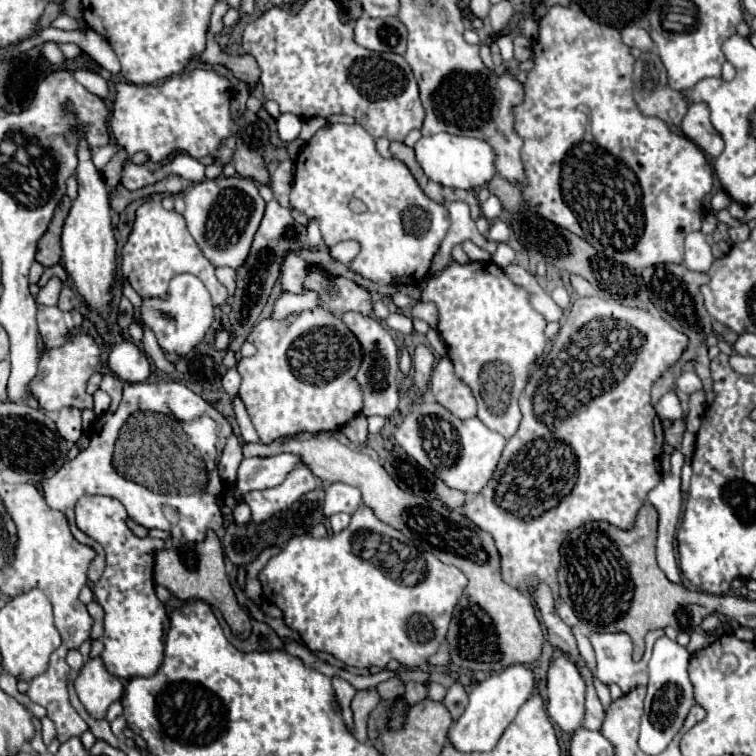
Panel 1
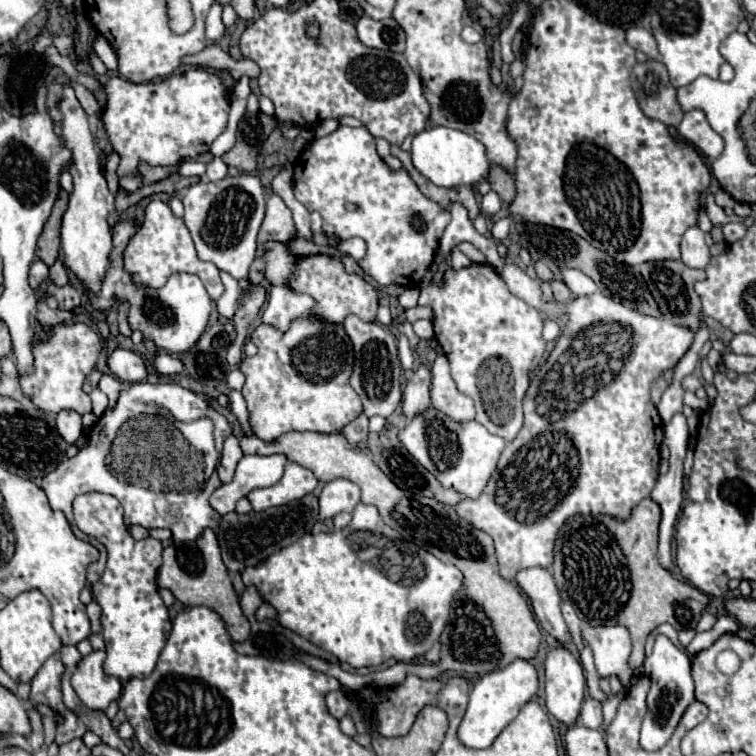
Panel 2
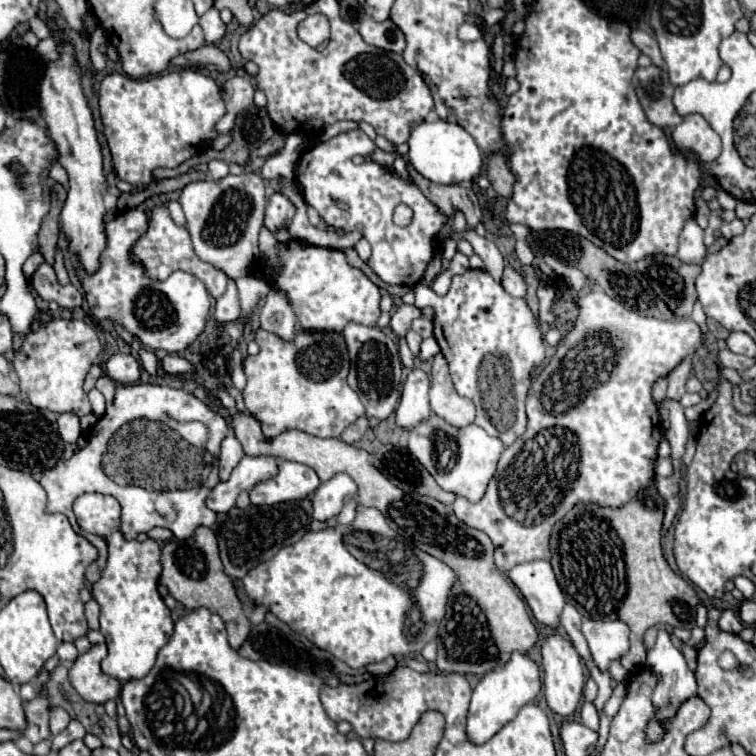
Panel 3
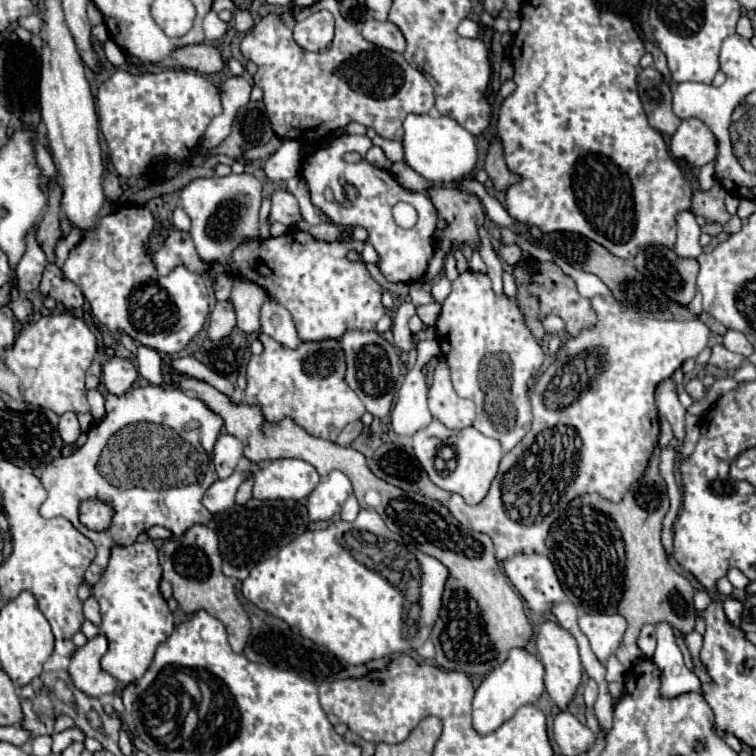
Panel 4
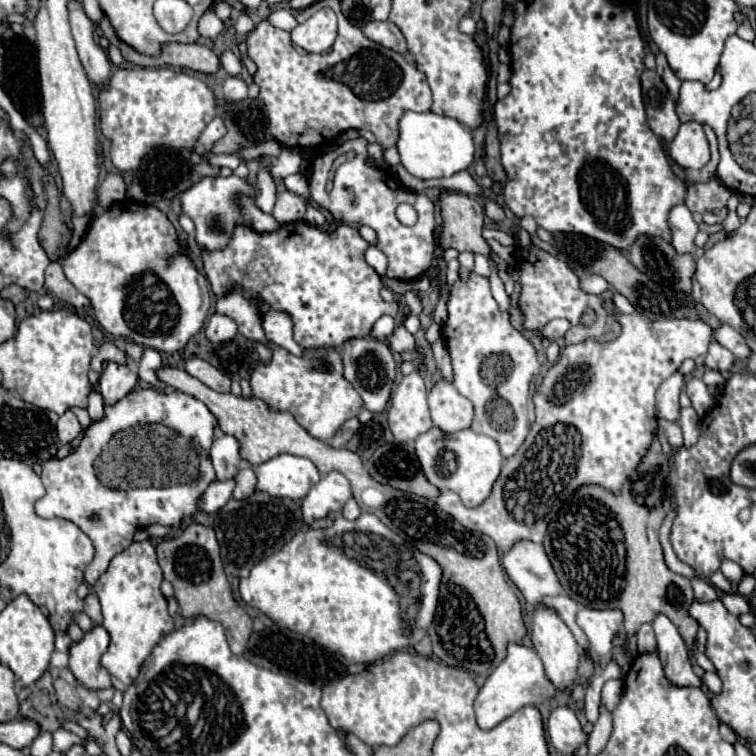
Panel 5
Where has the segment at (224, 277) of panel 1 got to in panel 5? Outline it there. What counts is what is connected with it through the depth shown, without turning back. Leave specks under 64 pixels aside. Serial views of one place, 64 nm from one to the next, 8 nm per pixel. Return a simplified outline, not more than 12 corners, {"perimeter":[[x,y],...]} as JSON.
{"perimeter":[[212,314],[206,324],[206,336],[236,336],[238,328],[232,318]]}

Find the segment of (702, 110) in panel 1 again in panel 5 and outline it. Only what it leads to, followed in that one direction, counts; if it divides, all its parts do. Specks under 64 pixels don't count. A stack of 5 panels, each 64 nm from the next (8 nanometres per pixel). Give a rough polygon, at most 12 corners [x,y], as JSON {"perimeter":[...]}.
{"perimeter":[[684,122],[670,142],[670,158],[684,170],[710,160],[700,122]]}

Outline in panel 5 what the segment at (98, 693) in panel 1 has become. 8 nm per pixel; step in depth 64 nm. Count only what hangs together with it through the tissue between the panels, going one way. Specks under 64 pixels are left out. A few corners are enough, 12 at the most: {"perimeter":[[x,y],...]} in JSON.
{"perimeter":[[96,626],[70,648],[70,670],[88,690],[112,686],[100,664],[108,632]]}

